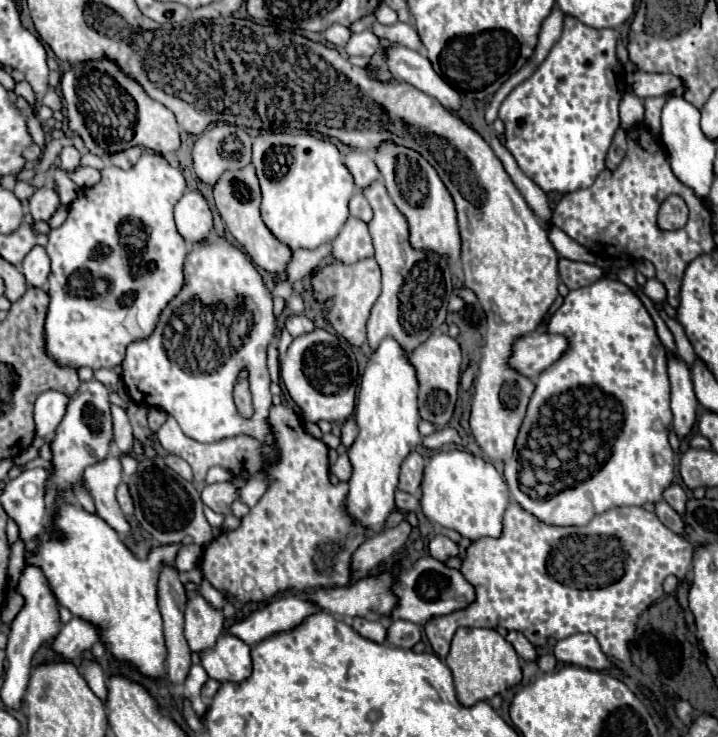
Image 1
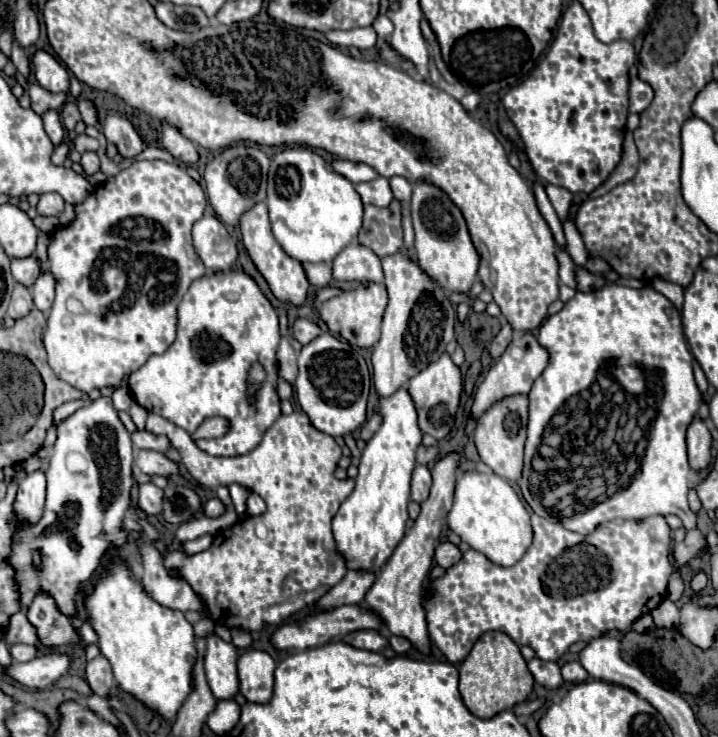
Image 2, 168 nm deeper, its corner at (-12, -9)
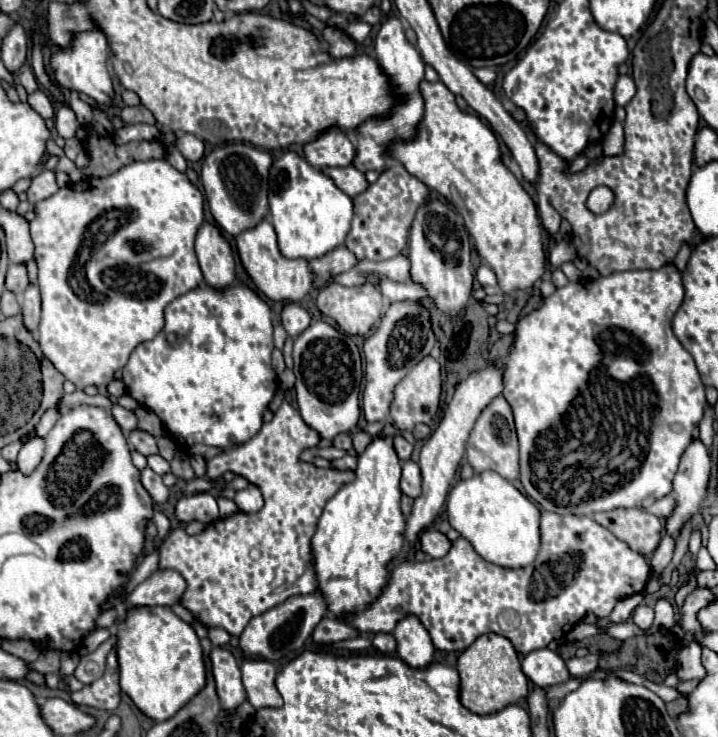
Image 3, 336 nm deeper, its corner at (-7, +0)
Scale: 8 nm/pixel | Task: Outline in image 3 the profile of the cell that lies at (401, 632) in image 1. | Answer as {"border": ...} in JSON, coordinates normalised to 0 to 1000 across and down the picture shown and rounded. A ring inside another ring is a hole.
{"border":[[[522,860],[517,874],[531,887],[550,887],[550,877],[553,877],[547,860]]]}

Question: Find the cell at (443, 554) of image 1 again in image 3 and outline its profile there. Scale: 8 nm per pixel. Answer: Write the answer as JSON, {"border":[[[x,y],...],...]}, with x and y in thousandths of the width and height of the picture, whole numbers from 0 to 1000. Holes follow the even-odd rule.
{"border":[[[589,719],[584,727],[584,738],[586,746],[600,757],[617,757],[628,744],[625,730],[611,719]]]}

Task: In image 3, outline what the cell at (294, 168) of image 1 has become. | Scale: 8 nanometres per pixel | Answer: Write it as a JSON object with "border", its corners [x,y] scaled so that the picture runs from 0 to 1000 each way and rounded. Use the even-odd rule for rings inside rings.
{"border":[[[397,206],[377,225],[375,236],[375,299],[386,315],[389,339],[400,350],[436,353],[453,347],[481,328],[489,312],[492,274],[444,228],[436,228],[422,212]]]}

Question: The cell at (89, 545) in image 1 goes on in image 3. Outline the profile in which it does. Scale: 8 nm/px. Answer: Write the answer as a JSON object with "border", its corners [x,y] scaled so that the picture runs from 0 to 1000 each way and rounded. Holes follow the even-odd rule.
{"border":[[[233,822],[177,828],[163,849],[163,893],[171,939],[210,977],[235,977],[288,925],[283,879],[272,855],[247,839]]]}

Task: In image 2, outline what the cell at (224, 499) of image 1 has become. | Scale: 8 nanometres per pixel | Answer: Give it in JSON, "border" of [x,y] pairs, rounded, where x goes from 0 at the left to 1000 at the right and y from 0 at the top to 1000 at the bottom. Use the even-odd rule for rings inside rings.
{"border":[[[298,674],[284,685],[284,693],[287,693],[287,701],[306,701],[315,693],[315,685],[304,674]]]}

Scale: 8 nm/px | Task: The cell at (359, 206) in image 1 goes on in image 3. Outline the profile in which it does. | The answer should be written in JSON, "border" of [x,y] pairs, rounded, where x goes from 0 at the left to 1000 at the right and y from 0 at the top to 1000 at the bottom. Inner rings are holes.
{"border":[[[547,217],[542,225],[545,228],[531,233],[522,250],[514,250],[508,261],[492,269],[494,293],[489,315],[481,323],[481,336],[489,339],[497,353],[531,355],[564,342],[575,293],[597,266],[597,255],[584,242],[570,236],[558,220]]]}

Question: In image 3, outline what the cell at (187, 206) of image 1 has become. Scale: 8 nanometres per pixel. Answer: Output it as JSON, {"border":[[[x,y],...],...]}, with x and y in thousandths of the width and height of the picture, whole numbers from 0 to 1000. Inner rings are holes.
{"border":[[[280,307],[272,326],[272,339],[288,388],[311,393],[327,383],[327,353],[322,345],[322,334],[308,320],[302,307]]]}

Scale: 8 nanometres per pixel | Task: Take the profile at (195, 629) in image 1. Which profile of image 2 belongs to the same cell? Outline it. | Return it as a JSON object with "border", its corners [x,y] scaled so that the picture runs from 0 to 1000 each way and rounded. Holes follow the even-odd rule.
{"border":[[[301,859],[287,862],[287,919],[301,948],[323,948],[329,935],[329,878]]]}

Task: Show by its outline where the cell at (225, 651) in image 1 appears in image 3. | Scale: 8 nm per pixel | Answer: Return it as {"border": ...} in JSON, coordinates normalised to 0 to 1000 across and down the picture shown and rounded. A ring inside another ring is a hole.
{"border":[[[344,893],[336,904],[344,950],[361,961],[391,961],[394,947],[383,931],[386,906],[364,893]]]}

